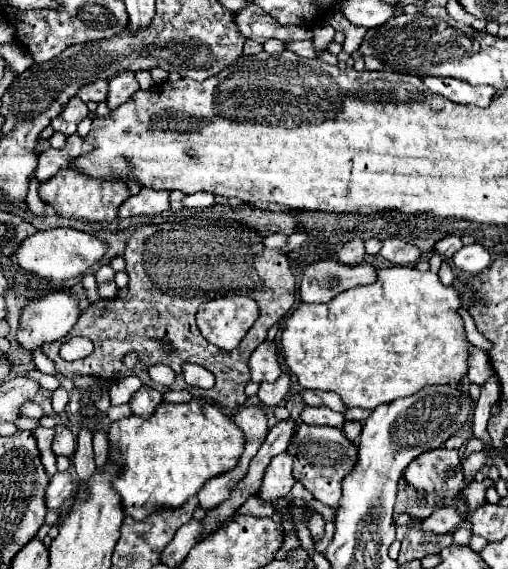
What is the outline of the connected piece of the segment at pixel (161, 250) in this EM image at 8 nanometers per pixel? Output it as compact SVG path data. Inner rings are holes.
M191 217L191 219L183 219L183 221L173 221L173 223L165 221L161 225L141 225L141 227L137 227L133 237L127 241L123 257L125 257L125 263L127 263L125 271L129 275L129 295L123 301L121 299L99 299L99 301L91 303L83 311L79 321L75 323L73 331L70 331L57 342L45 343L43 351L57 365L59 373L69 377L69 379L79 377L79 375L89 375L89 377L95 377L95 379L101 379L101 381L107 381L107 383L117 383L119 379L125 379L125 377L133 375L131 369L123 367L121 357L125 353L129 353L129 351L137 351L139 357L141 357L141 365L135 369L135 375L143 381L143 385L153 387L153 389L157 389L161 393L165 393L165 391L187 391L195 399L207 399L207 401L219 403L221 407L227 407L227 409L241 407L245 403L245 399L247 399L243 387L249 381L247 361L249 361L251 353L255 351L255 347L259 343L265 341L269 327L273 327L277 321L281 321L295 303L297 283L295 283L295 275L291 271L291 263L289 263L287 255L281 249L267 249L263 245L263 235L257 229L247 227L243 223L229 221L229 219L211 221L211 219ZM221 295L249 295L259 305L257 323L253 323L253 327L247 331L241 345L237 345L233 351L221 351L219 347L205 341L205 337L199 333L199 327L195 325L197 307L201 303L205 303L207 299L221 297ZM72 337L91 339L93 347L95 347L93 353L87 355L85 359L73 361L73 363L61 359L59 357L59 347ZM163 341L171 343L169 351L163 349ZM157 363L169 365L177 373L177 379L175 379L175 383L171 387L163 387L163 385L157 385L157 383L149 381L147 367L157 365ZM183 363L197 363L201 367L211 369L211 373L217 379L215 387L209 389L209 391L199 391L197 387L187 385L185 379L183 379Z

